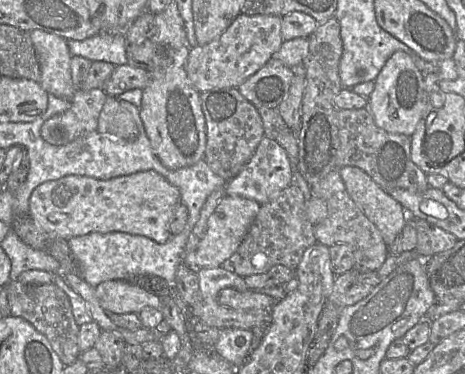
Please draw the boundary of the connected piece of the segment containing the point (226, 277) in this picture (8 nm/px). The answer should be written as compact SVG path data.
M222 267L198 269L197 276L202 300L206 303L215 303L218 293L224 288L241 292L249 289L243 277Z

